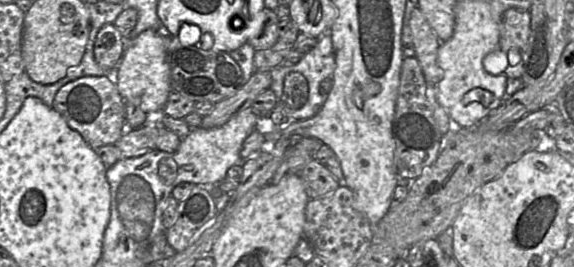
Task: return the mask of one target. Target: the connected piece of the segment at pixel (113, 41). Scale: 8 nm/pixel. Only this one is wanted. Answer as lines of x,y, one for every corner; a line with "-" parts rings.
113,23
103,25
94,43
94,58
106,70
115,70
125,49
125,38

